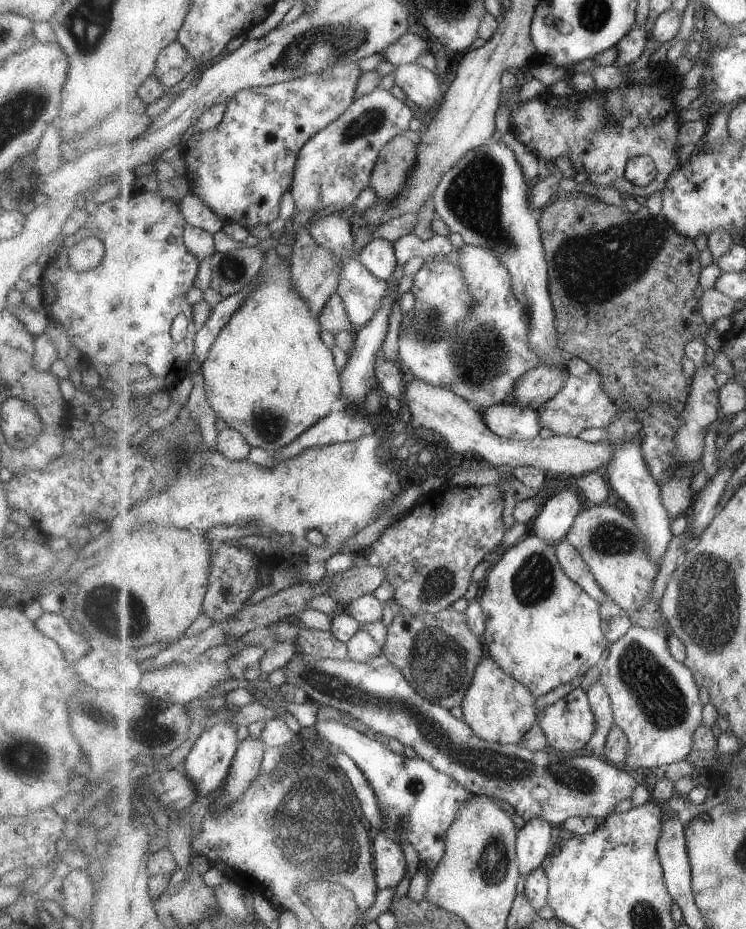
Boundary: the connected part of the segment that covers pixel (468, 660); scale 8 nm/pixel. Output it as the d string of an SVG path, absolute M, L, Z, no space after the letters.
M395 607L382 650L423 698L444 706L448 711L462 706L480 658L487 653L481 636L469 630L467 616L453 608L443 609L437 614L417 614L408 608Z

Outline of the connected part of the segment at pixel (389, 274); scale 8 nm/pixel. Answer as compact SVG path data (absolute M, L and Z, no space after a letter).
M386 238L369 241L359 252L357 258L377 278L390 282L398 267L398 256L394 242Z

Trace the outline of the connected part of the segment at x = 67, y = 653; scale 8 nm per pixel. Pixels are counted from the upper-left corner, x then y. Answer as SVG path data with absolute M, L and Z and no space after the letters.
M42 613L34 620L34 625L37 632L52 640L59 647L67 662L75 662L91 649L84 632L75 634L69 627L67 619L60 614Z

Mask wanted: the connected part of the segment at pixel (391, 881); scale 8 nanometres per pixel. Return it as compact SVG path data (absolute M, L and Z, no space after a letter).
M379 832L372 844L378 888L397 888L407 872L407 860L399 843Z

